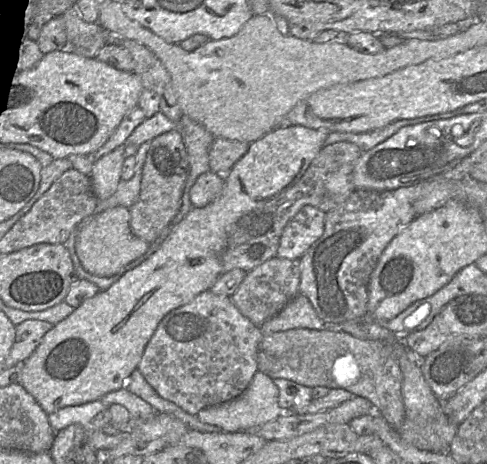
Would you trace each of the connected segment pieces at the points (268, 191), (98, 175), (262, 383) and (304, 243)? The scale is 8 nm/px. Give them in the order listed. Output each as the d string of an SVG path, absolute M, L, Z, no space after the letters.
M304 126L277 127L260 139L250 143L248 151L234 164L234 166L224 175L224 184L221 193L209 204L204 207L193 207L186 216L175 226L167 226L156 239L150 250L144 255L145 260L133 269L124 273L115 283L108 289L100 290L95 296L85 300L73 312L55 324L41 339L40 343L32 353L32 355L24 362L24 368L21 373L20 384L28 394L40 405L44 412L48 415L67 406L76 406L88 402L99 400L102 396L109 392L117 391L126 386L132 372L138 368L144 353L145 347L152 335L156 331L161 320L172 310L175 310L190 301L192 301L200 293L209 290L215 281L222 275L221 257L227 245L227 239L232 225L244 214L261 208L265 204L275 201L282 197L289 189L291 189L305 174L312 161L324 147L324 142L330 132L327 129L312 129Z
M119 146L94 161L89 177L98 201L110 198L117 190L124 160L125 146Z
M258 371L240 396L228 402L204 408L196 416L202 423L216 426L222 432L245 432L251 427L272 421L282 414L282 409L278 404L278 396L279 390L273 379Z
M304 206L287 223L280 238L277 256L300 259L323 235L326 213L313 206Z

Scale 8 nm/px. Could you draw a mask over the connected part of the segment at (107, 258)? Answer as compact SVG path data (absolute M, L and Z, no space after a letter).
M116 206L95 215L77 235L75 247L79 261L87 272L99 277L110 277L144 255L149 243L133 234L130 208Z

